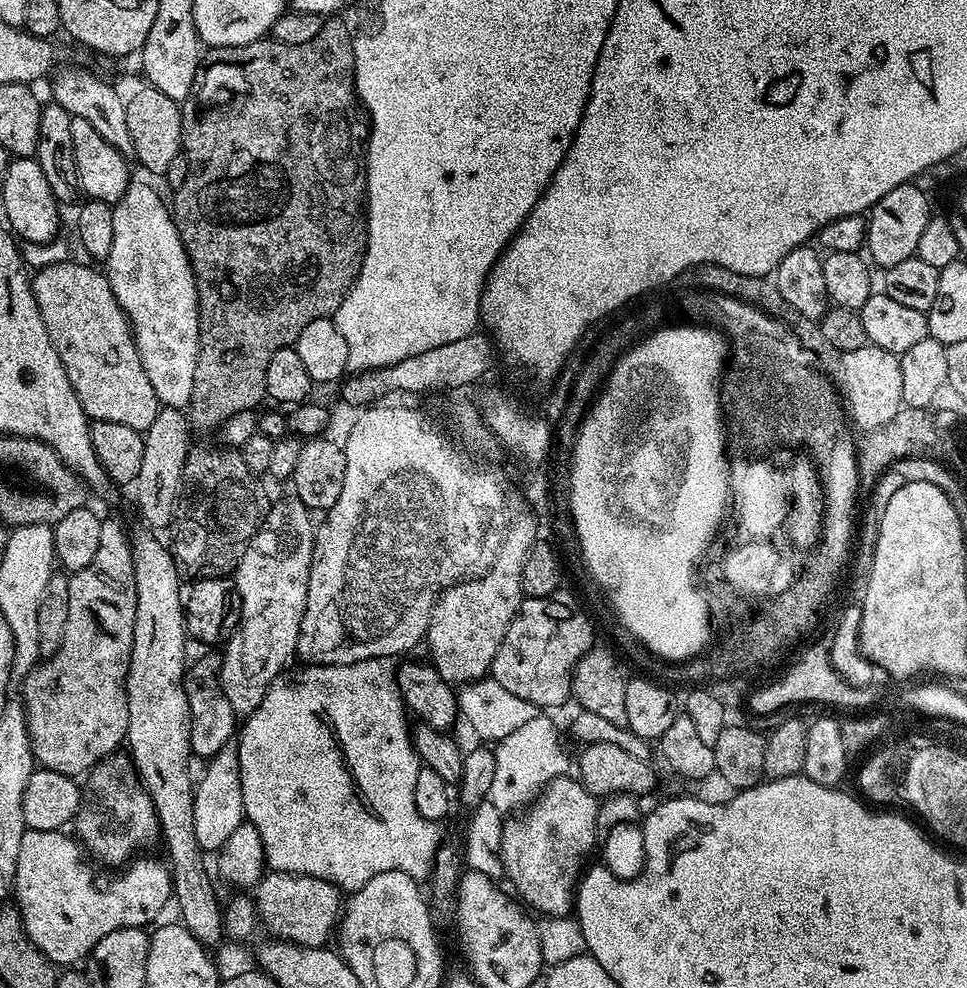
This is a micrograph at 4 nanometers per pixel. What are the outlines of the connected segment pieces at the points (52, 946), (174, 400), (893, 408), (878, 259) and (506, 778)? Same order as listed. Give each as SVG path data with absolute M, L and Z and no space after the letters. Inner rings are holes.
M29 828L22 834L22 850L18 850L18 870L14 874L14 882L11 891L16 894L14 903L16 909L20 912L20 917L24 923L26 934L30 938L30 942L34 942L34 946L38 946L38 950L42 950L42 954L46 954L46 958L52 964L57 966L76 966L79 962L87 961L88 955L94 950L94 946L98 946L98 942L102 942L102 938L106 938L106 934L114 934L114 930L119 928L144 928L148 923L163 910L167 904L173 899L172 895L172 873L169 865L163 859L155 860L154 857L148 856L145 860L140 858L133 859L131 862L125 863L119 869L117 876L100 876L96 877L92 873L93 865L90 863L89 857L86 855L85 849L82 847L79 839L75 835L69 834L67 831L51 832L50 830L34 830Z
M129 181L126 194L112 206L112 248L104 268L111 292L127 315L143 369L163 407L185 409L192 400L194 369L200 349L200 309L196 280L167 203L144 182Z
M866 343L858 350L842 352L838 371L840 371L839 391L847 400L852 400L852 413L856 420L860 420L863 428L885 425L890 418L898 414L903 405L903 398L902 366L897 353Z
M919 183L903 184L890 190L890 194L883 196L867 213L866 252L877 269L893 268L898 262L906 262L906 258L916 255L922 230L926 230L926 222L934 215L934 208L928 205L928 196L923 191L927 192Z
M537 714L518 730L510 730L499 737L500 745L495 745L494 748L494 782L490 785L487 799L494 810L502 814L516 814L527 809L551 780L556 780L569 771L570 756L568 760L560 746L556 724L548 716L551 715Z

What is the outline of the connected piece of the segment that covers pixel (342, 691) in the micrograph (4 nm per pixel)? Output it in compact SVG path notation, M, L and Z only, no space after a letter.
M375 656L353 664L309 664L301 669L297 676L289 680L280 678L273 682L261 705L238 728L236 753L242 774L242 806L247 823L254 825L262 838L265 865L273 872L293 872L322 878L348 894L366 886L374 874L386 874L386 870L402 870L416 881L423 881L423 876L425 879L431 873L432 865L436 863L436 851L442 846L441 825L422 818L422 814L418 814L418 806L414 806L414 782L422 765L420 755L412 745L409 717L396 685L397 661L387 656Z

